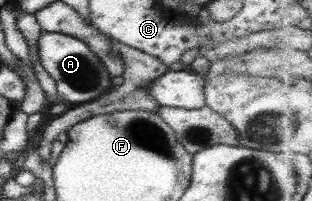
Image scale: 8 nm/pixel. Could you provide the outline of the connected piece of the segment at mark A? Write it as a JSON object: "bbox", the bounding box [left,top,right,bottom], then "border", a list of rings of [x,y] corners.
{"bbox":[36,32,111,105],"border":[[[42,32],[37,39],[36,53],[43,69],[55,81],[56,96],[59,96],[60,101],[80,105],[93,102],[109,91],[109,86],[111,86],[109,72],[97,60],[97,56],[87,48],[85,42],[57,32]]]}

